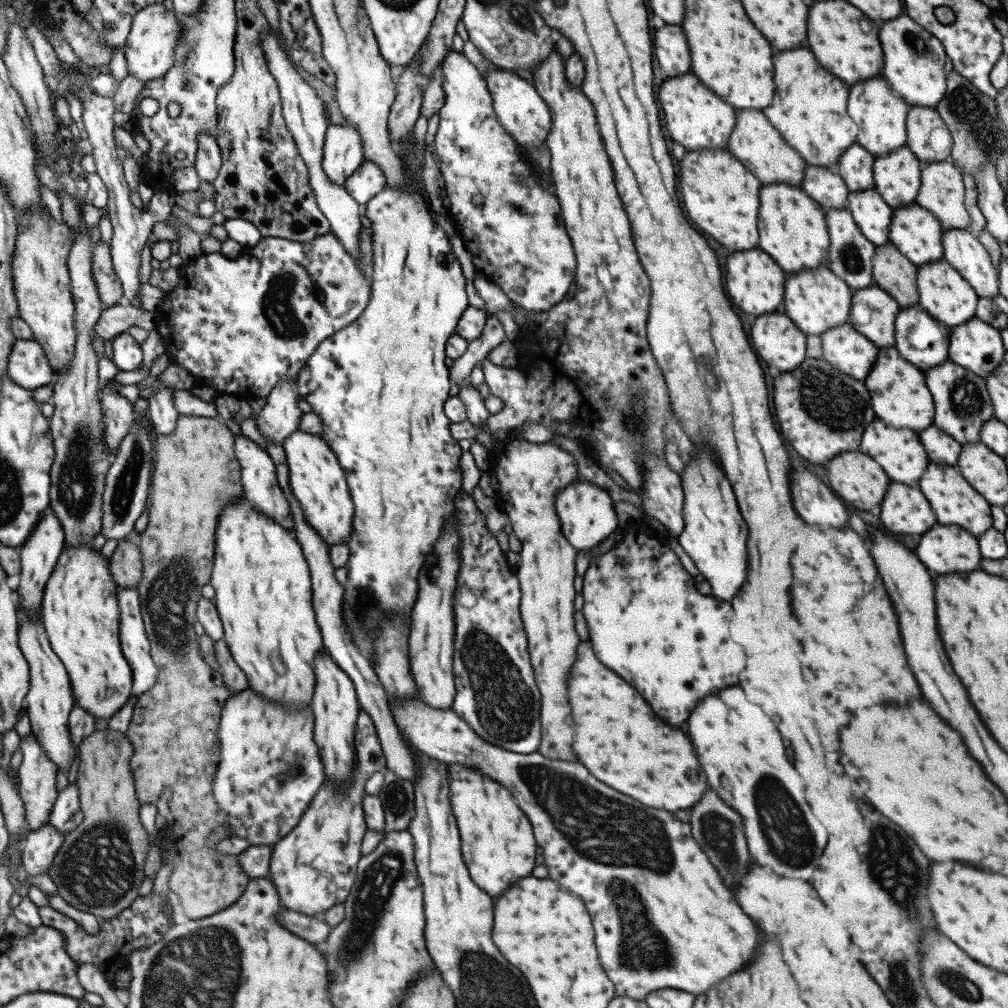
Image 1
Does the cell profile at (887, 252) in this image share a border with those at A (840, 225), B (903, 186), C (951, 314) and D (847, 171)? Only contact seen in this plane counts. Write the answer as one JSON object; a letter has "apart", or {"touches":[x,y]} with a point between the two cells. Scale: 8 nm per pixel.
{"A":{"touches":[871,266]},"B":"apart","C":{"touches":[915,285]},"D":"apart"}

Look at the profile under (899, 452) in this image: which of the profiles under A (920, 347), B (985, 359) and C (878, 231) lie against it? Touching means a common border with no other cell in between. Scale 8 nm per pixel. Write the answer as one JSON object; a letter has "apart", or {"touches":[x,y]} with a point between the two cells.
{"A":"apart","B":"apart","C":"apart"}

